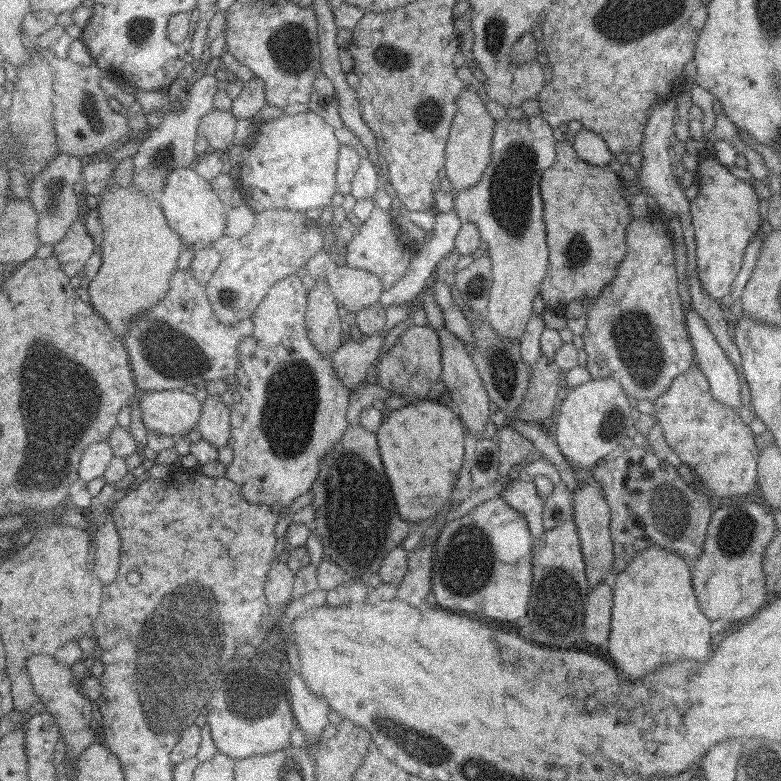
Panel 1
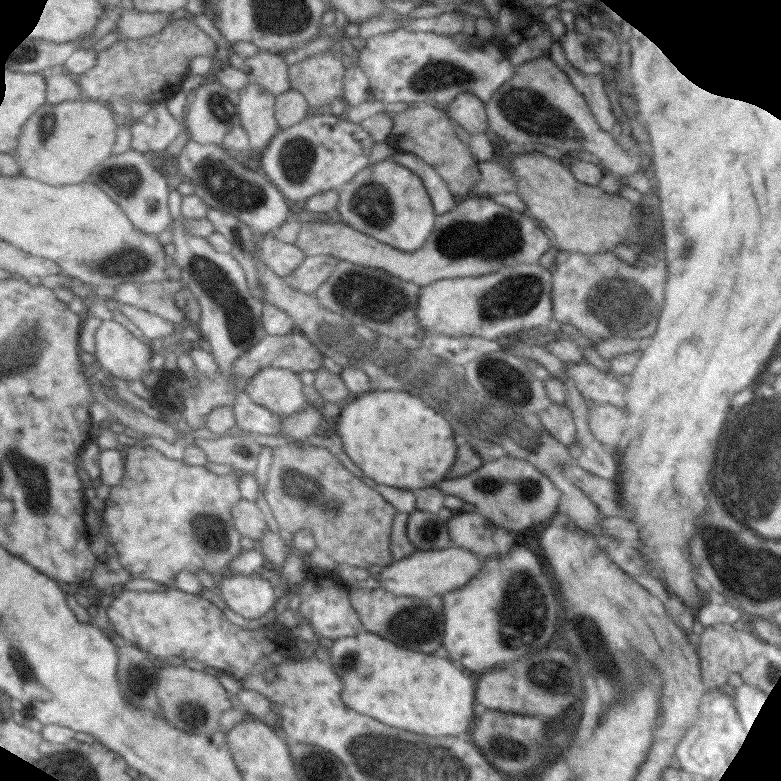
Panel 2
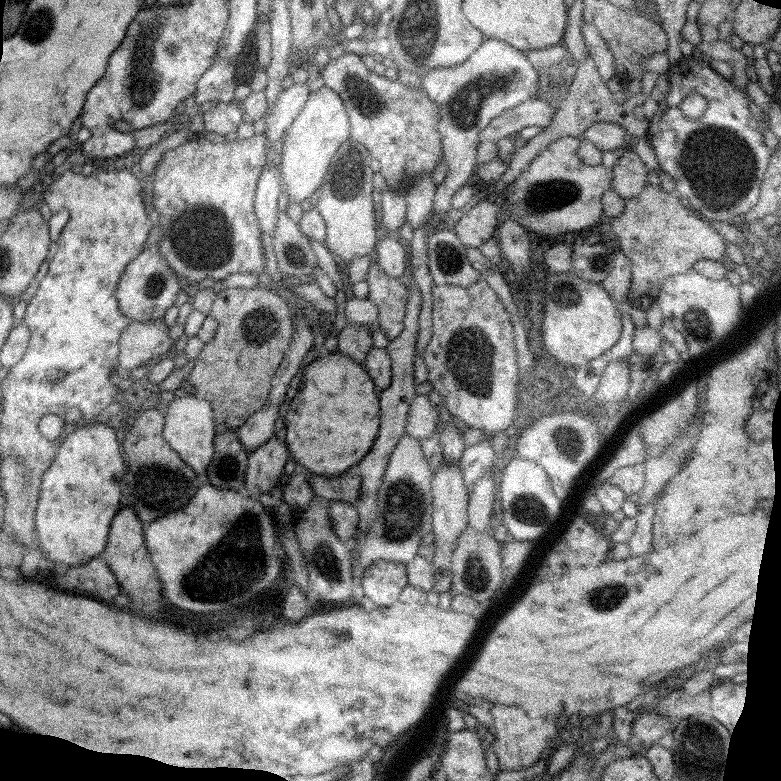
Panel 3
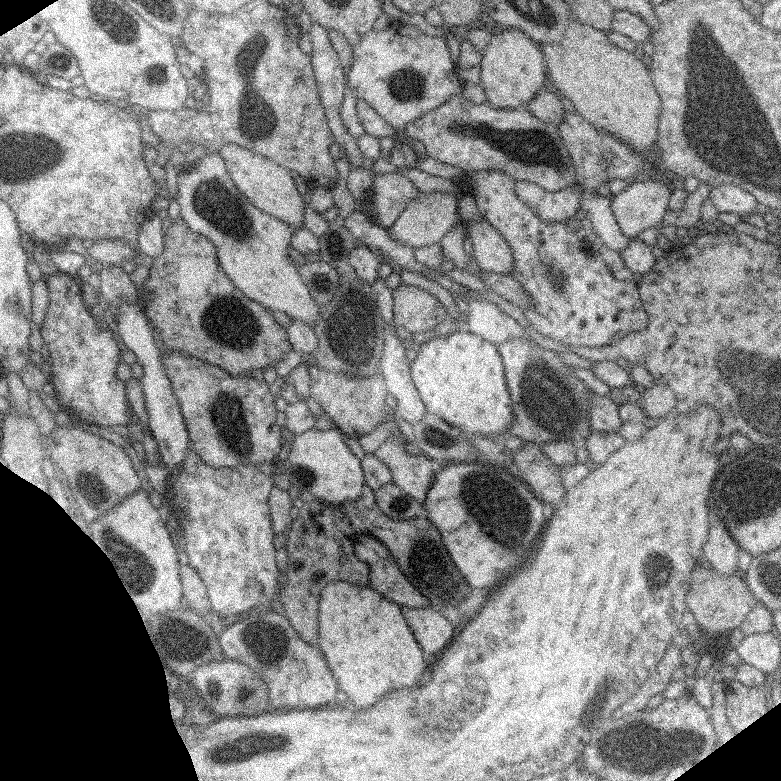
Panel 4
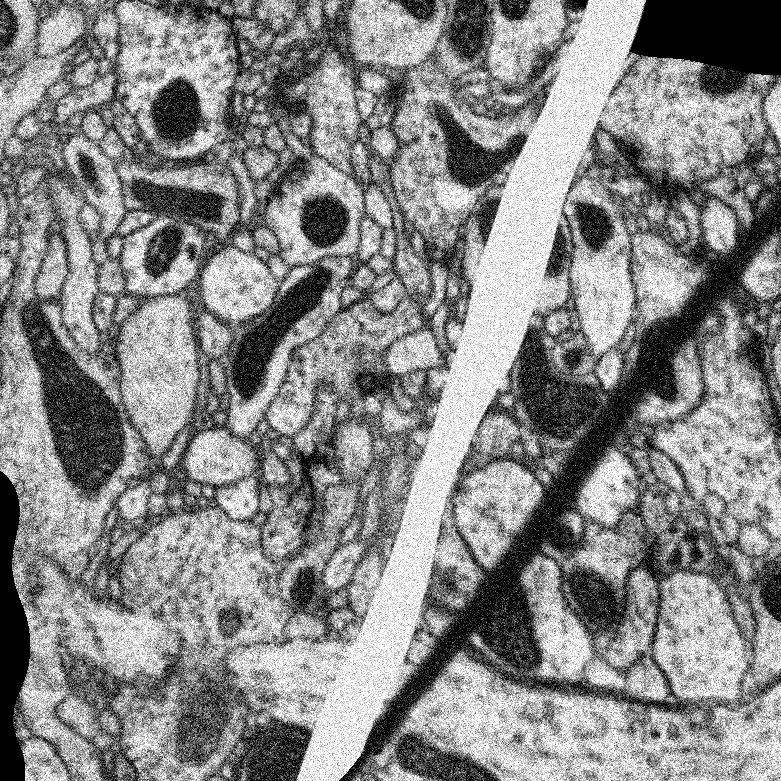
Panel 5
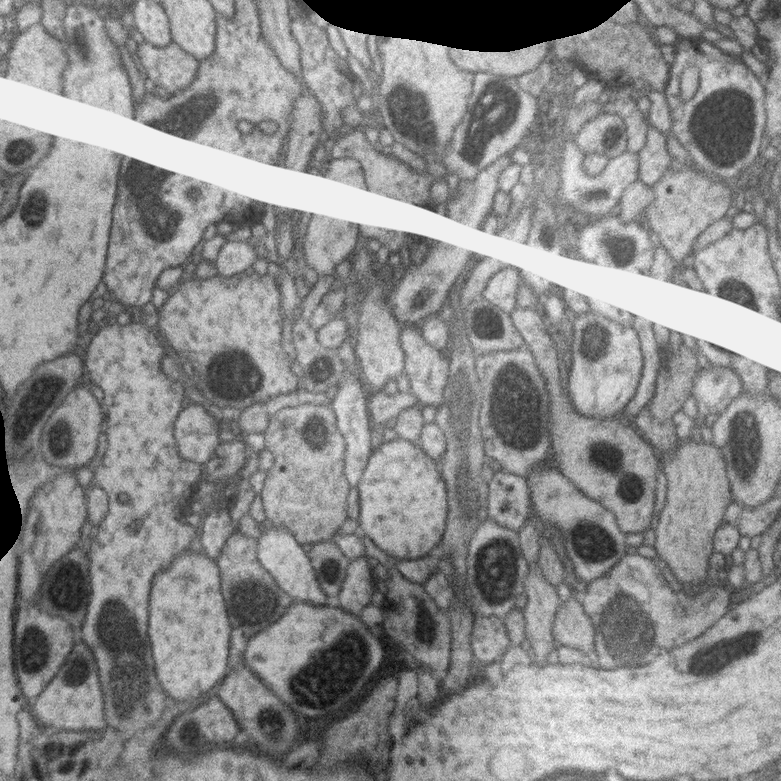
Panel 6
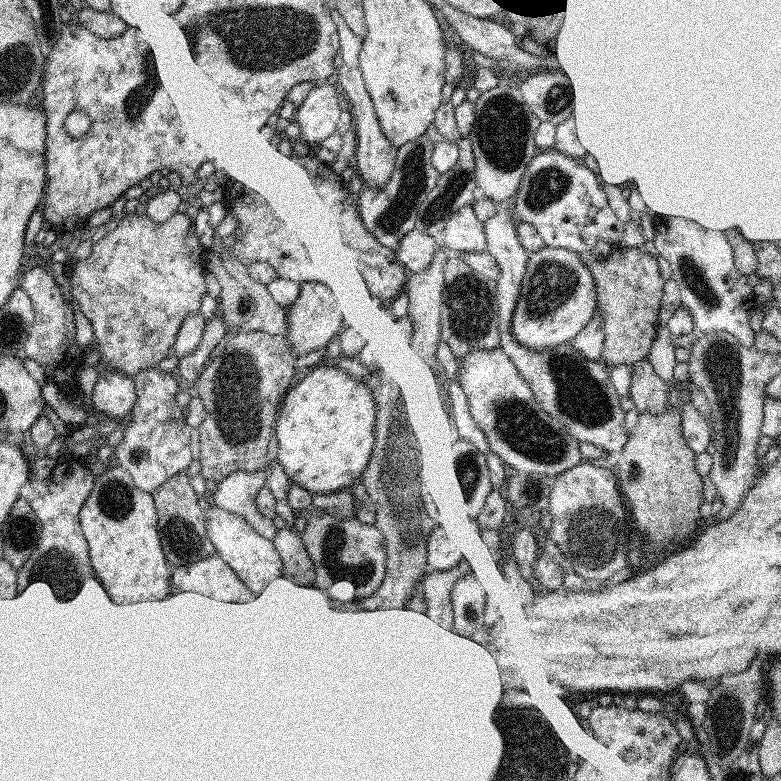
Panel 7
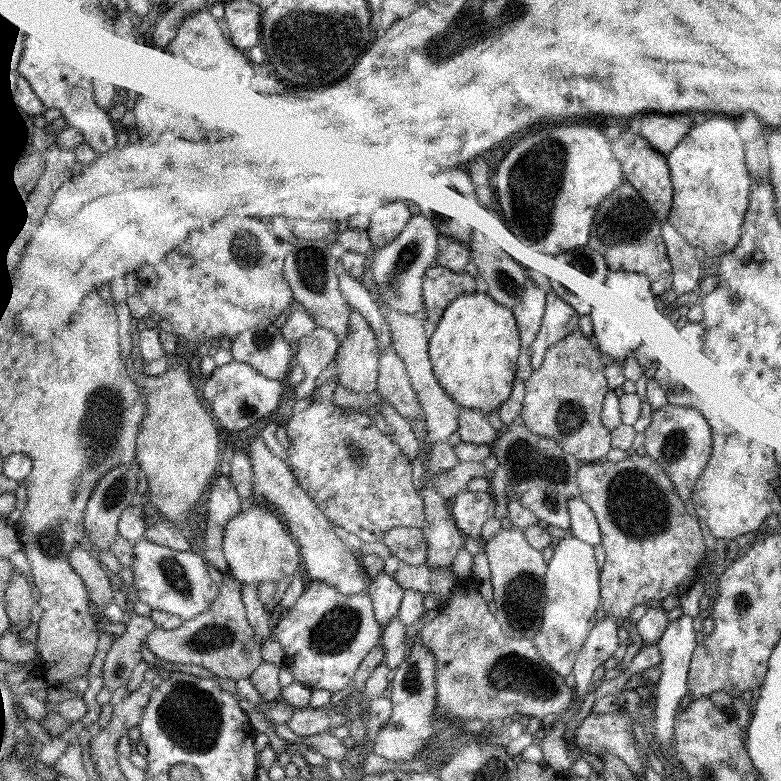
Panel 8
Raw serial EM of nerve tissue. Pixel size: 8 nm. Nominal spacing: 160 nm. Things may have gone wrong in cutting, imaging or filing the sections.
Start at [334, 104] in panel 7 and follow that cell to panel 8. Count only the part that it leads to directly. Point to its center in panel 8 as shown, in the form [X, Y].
[572, 593]

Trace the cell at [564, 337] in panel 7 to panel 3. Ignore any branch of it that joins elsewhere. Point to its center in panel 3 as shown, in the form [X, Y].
[581, 321]

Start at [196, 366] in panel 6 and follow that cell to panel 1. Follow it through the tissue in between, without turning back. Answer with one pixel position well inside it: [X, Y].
[585, 218]

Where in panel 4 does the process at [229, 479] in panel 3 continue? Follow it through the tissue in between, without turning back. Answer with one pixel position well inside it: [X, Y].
[396, 503]

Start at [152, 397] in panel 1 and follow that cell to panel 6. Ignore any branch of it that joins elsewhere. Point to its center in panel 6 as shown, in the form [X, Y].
[608, 461]

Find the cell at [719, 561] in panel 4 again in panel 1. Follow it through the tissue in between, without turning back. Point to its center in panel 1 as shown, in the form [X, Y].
[310, 713]

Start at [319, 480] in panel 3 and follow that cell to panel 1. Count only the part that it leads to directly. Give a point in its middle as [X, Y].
[355, 517]

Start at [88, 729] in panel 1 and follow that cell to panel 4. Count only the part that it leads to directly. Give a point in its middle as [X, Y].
[750, 106]

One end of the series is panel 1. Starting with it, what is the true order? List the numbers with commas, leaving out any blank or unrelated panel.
1, 4, 5, 8, 3, 6, 2, 7

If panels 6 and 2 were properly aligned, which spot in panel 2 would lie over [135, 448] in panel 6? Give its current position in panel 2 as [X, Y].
[227, 650]

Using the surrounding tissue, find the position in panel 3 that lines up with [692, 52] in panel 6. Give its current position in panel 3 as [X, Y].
[700, 90]

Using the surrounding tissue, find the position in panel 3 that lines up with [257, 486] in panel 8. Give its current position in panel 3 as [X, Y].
[575, 368]

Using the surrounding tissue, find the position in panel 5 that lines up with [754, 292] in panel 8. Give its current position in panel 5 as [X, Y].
[733, 515]

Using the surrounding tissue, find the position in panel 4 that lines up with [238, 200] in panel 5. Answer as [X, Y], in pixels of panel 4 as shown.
[465, 15]

